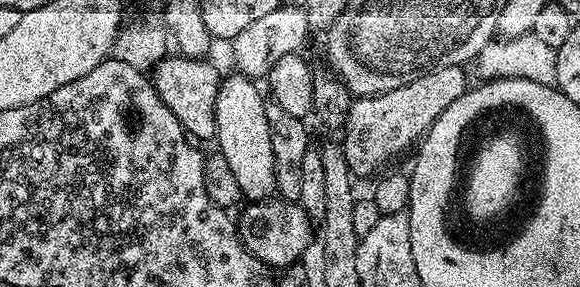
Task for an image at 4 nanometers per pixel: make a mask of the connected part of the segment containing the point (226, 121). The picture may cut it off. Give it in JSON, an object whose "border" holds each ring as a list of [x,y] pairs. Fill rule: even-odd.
{"border":[[[233,72],[232,77],[223,78],[220,94],[216,100],[216,136],[218,152],[230,163],[238,178],[241,194],[249,202],[263,201],[276,193],[276,171],[274,147],[270,145],[270,127],[266,123],[265,94],[255,80],[244,74]]]}

